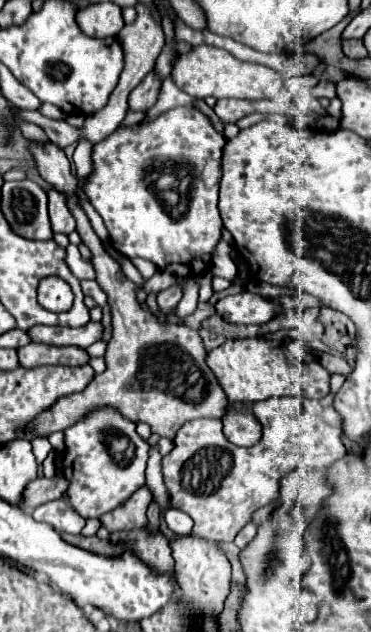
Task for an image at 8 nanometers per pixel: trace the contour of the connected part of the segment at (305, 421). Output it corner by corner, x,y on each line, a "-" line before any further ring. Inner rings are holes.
306,397
266,399
250,405
252,413
262,423
262,439
252,447
236,447
222,433
220,419
192,419
174,437
174,449
162,459
164,483
174,509
188,513
194,519
192,537
204,537
214,543
234,541
238,531
252,519
252,513
278,499
278,481
286,469
314,469
314,465
332,465
348,451
342,443
342,429
332,427
322,417
322,405

